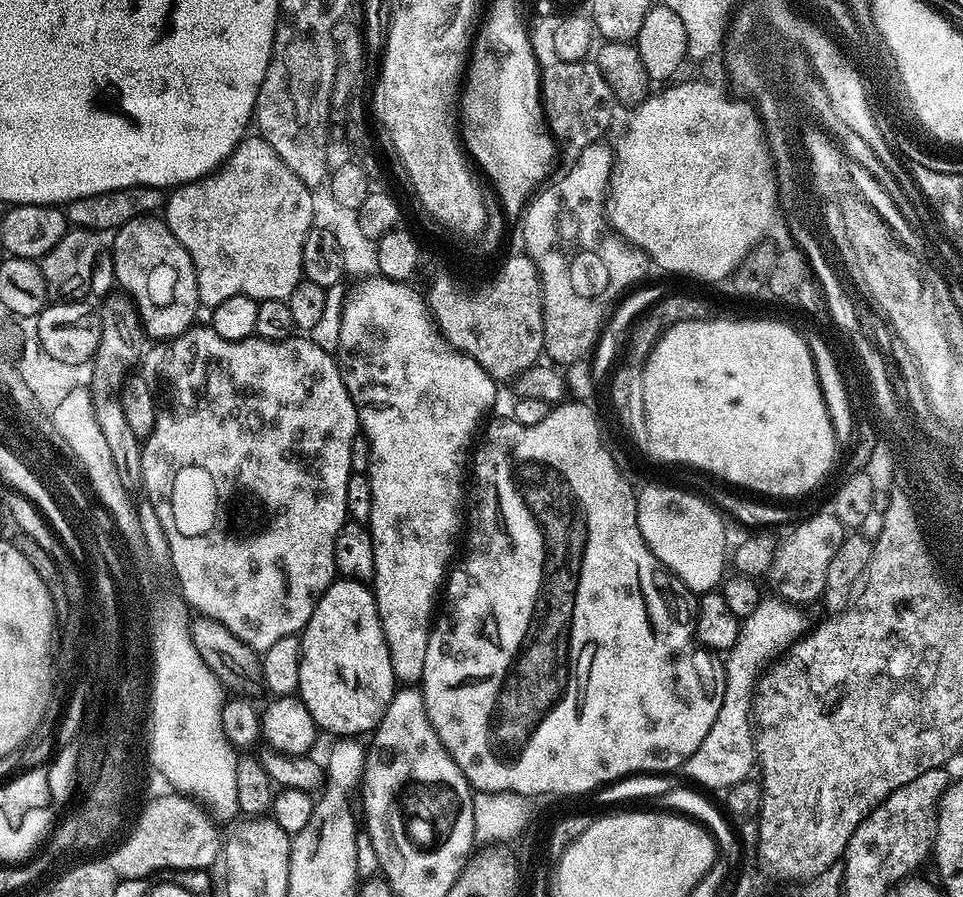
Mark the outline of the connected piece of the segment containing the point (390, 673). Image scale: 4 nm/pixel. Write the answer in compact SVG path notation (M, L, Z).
M337 578L333 580L331 586L322 594L322 598L316 604L314 614L310 614L310 622L304 627L300 636L300 686L298 689L298 698L306 706L306 710L310 710L310 714L314 718L317 729L333 732L336 738L356 738L365 732L371 733L375 729L376 724L382 718L382 714L386 714L386 706L390 706L392 695L396 693L398 681L394 674L394 666L390 662L390 650L386 644L382 622L378 616L378 606L376 605L375 591L367 583L359 580L350 580L347 578Z

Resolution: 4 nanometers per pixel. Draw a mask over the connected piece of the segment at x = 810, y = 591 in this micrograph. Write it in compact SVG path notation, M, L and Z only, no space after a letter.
M828 510L802 521L797 528L790 529L788 537L777 543L776 553L766 571L769 586L777 592L773 593L781 601L797 606L805 606L804 604L810 603L811 600L819 601L823 594L823 583L826 582L826 570L829 569L830 560L845 537L844 525Z

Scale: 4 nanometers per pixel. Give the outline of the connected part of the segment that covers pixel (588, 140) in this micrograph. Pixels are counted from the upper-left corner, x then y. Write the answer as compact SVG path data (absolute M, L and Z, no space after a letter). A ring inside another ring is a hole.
M557 60L544 64L540 73L540 98L544 106L544 118L552 139L559 151L575 158L586 146L603 141L612 124L614 97L610 82L598 70L595 62L583 60Z

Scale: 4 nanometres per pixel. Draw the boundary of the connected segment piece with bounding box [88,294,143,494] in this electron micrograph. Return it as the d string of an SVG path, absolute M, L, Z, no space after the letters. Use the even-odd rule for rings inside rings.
M122 294L107 297L103 304L104 306L100 308L102 338L99 339L98 350L93 356L94 373L92 373L92 380L88 389L95 404L98 426L101 427L102 434L105 435L106 442L109 444L110 454L113 455L113 463L117 467L118 478L121 479L123 488L129 494L134 494L143 487L141 482L142 442L141 439L135 436L126 418L124 418L119 399L114 398L118 392L118 386L116 382L114 384L114 378L120 375L120 377L123 377L129 371L127 368L135 360L137 363L139 359L140 349L138 350L138 344L141 340L139 319L132 301Z

